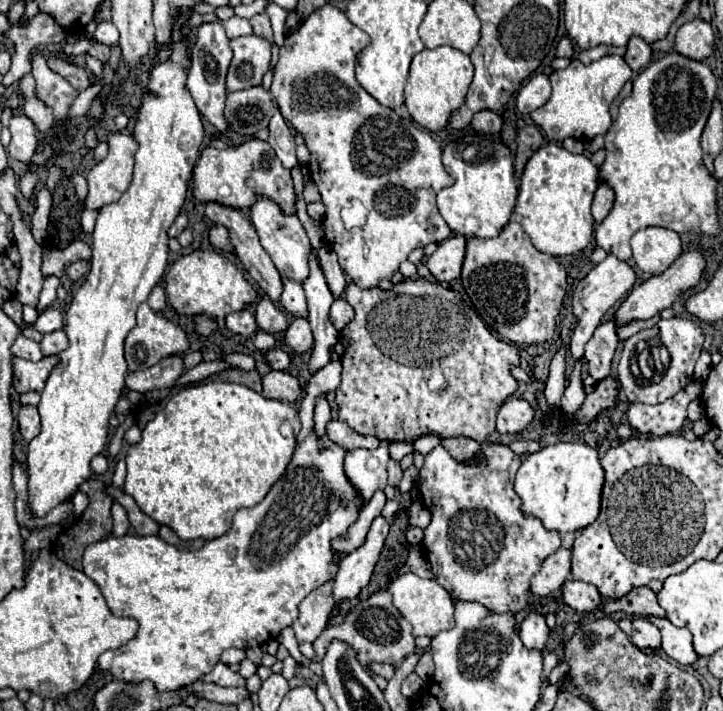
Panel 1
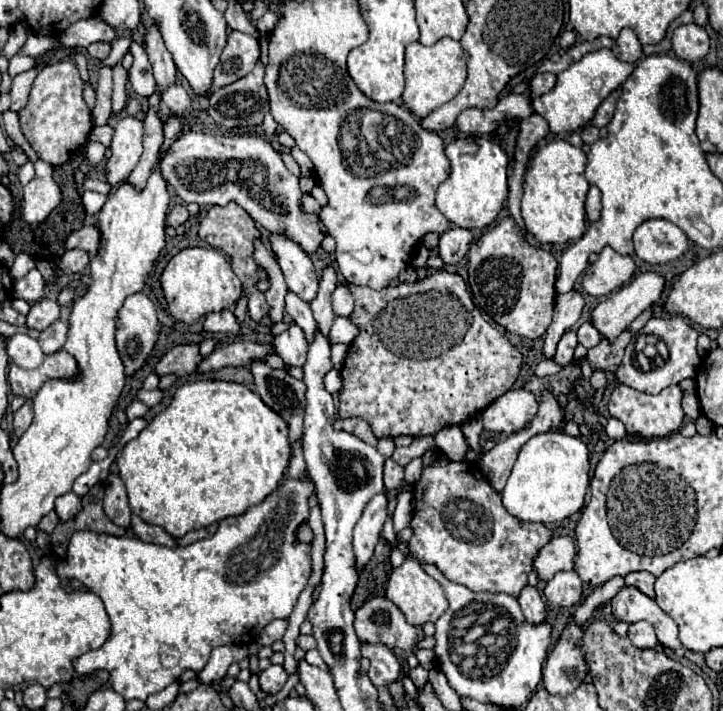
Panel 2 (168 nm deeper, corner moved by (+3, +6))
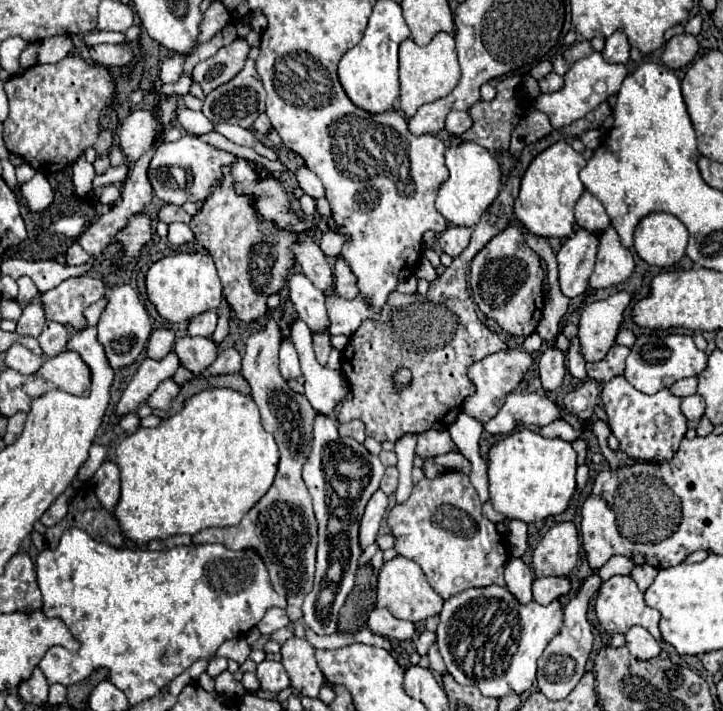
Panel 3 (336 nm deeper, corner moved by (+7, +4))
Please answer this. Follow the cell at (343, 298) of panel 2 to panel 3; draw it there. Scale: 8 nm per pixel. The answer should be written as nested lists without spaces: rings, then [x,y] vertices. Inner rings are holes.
[[[338,258],[336,264],[334,264],[334,276],[336,276],[336,282],[334,282],[334,292],[346,300],[352,300],[358,296],[358,288],[356,288],[356,278],[354,274],[350,272],[348,264]]]

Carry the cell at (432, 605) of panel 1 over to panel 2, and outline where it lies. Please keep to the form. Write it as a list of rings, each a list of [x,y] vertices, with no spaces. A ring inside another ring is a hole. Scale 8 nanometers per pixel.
[[[408,556],[404,560],[404,564],[400,564],[398,568],[392,570],[392,574],[388,578],[388,586],[386,586],[386,598],[402,610],[402,614],[406,616],[406,620],[412,626],[422,626],[426,622],[436,622],[448,610],[444,590],[440,588],[440,584],[432,576],[428,576],[422,570],[420,562],[414,560],[412,556]]]

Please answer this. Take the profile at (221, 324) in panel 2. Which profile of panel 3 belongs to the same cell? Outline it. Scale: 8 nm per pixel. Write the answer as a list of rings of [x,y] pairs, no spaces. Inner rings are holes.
[[[208,310],[208,312],[202,312],[200,316],[192,318],[190,324],[188,324],[188,334],[190,336],[204,336],[204,338],[210,338],[214,328],[216,328],[216,322],[218,322],[218,316],[214,310]]]

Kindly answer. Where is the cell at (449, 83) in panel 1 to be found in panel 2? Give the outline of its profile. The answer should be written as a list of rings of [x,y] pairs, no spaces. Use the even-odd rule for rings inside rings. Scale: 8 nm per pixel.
[[[442,38],[434,46],[422,46],[412,42],[406,46],[406,90],[402,94],[404,106],[418,118],[424,118],[434,108],[450,102],[466,82],[466,58],[460,42]]]

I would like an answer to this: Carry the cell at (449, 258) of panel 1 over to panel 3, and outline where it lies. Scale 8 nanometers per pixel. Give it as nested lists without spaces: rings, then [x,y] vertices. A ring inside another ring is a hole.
[[[448,226],[440,236],[438,236],[438,242],[440,242],[440,248],[456,258],[462,254],[462,250],[468,246],[470,242],[470,234],[472,230],[470,228],[460,228],[460,226]]]

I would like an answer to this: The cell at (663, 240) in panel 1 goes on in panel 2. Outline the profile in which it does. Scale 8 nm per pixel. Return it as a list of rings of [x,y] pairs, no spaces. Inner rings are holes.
[[[654,218],[634,232],[636,256],[648,264],[664,264],[680,258],[688,250],[688,236],[670,220]]]

